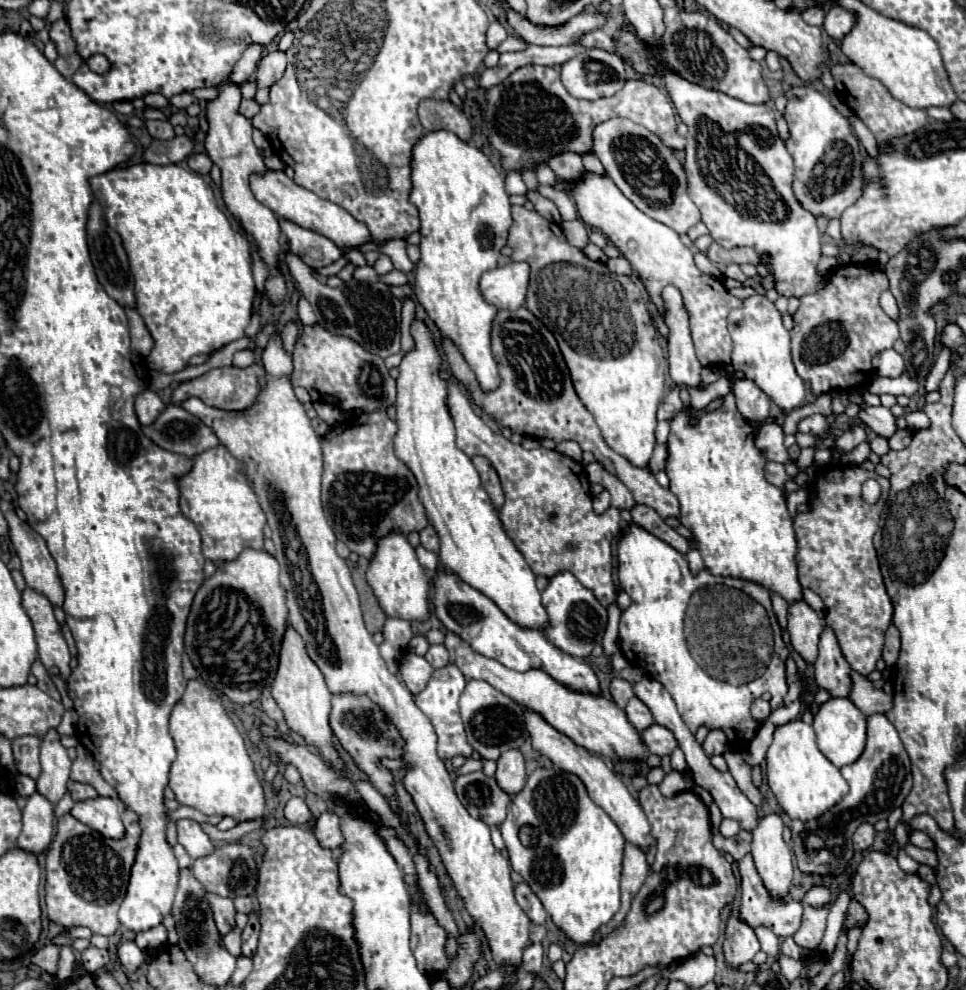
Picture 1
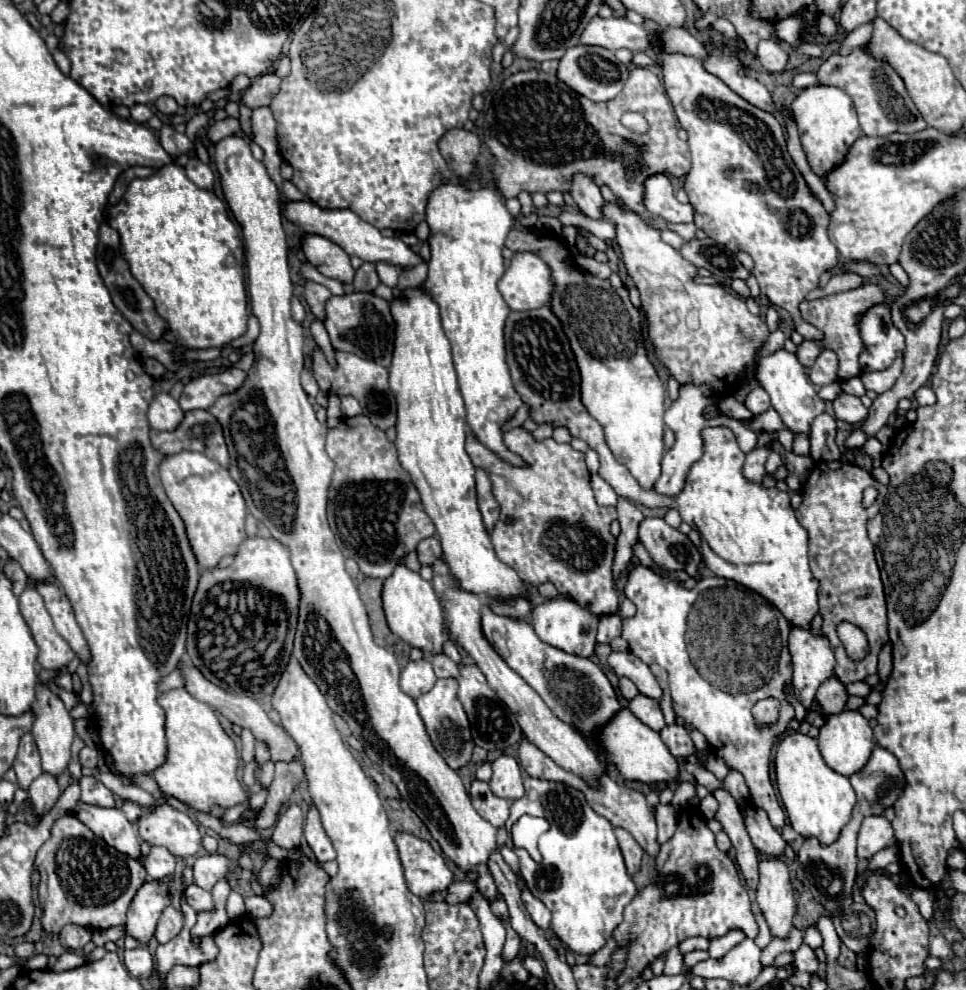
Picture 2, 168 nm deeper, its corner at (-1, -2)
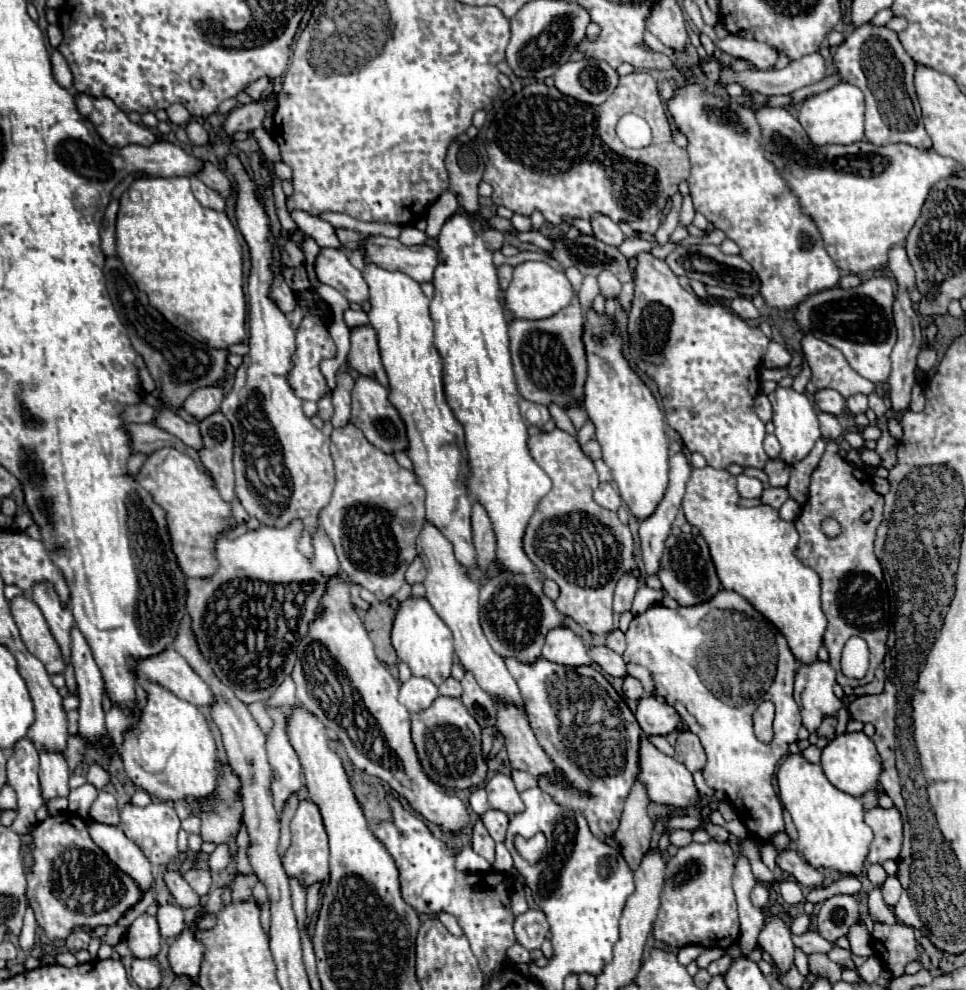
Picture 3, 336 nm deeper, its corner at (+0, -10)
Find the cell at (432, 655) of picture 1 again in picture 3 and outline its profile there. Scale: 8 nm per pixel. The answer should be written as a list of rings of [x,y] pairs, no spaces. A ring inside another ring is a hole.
[[[450,676],[448,680],[444,680],[444,682],[438,686],[438,692],[440,692],[442,696],[454,696],[454,698],[460,698],[462,686],[460,686],[458,680],[454,680],[454,678]]]

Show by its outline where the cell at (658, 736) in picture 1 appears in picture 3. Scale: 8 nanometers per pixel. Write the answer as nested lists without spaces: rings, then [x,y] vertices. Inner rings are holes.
[[[680,732],[674,750],[676,750],[674,758],[678,762],[682,762],[690,772],[696,772],[696,770],[704,768],[706,754],[704,754],[702,744],[700,744],[696,734],[692,734],[692,732]]]

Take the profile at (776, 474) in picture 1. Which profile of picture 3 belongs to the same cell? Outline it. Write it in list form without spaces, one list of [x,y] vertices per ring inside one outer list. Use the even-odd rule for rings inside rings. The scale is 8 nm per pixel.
[[[640,252],[636,256],[638,264],[634,268],[634,300],[632,300],[632,308],[630,308],[630,316],[628,316],[628,332],[630,332],[630,354],[634,358],[634,362],[638,364],[640,370],[644,370],[656,384],[658,384],[658,392],[662,396],[662,402],[664,402],[664,412],[666,412],[666,418],[668,418],[668,424],[680,434],[680,438],[684,440],[684,446],[688,448],[688,452],[700,452],[708,464],[712,468],[726,468],[730,464],[740,464],[740,466],[752,466],[752,468],[760,468],[764,470],[766,462],[770,460],[764,452],[764,436],[766,436],[766,430],[764,430],[764,422],[756,416],[756,412],[752,410],[754,406],[754,398],[758,394],[758,370],[760,370],[760,362],[762,362],[762,356],[766,352],[766,346],[768,346],[768,338],[762,334],[760,328],[754,328],[754,326],[748,326],[740,316],[736,316],[730,308],[722,306],[720,302],[710,302],[710,300],[702,300],[698,298],[694,292],[688,292],[684,290],[680,284],[678,284],[678,276],[668,268],[668,264],[656,256],[652,256],[650,252]]]

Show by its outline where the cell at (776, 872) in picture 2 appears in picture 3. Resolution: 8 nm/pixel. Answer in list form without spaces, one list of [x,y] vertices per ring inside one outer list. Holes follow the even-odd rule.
[[[774,916],[764,930],[758,936],[758,944],[762,950],[766,950],[776,966],[778,974],[786,972],[790,964],[794,962],[794,944],[792,944],[792,934],[790,934],[790,922],[782,920],[780,916]]]

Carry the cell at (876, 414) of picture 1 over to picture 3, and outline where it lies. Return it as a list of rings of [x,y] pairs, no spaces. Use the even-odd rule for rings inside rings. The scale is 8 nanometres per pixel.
[[[830,388],[818,390],[814,394],[814,400],[816,400],[816,404],[818,404],[818,408],[822,412],[828,412],[828,414],[838,416],[838,418],[840,416],[846,416],[846,398],[840,396],[840,392],[830,390]]]

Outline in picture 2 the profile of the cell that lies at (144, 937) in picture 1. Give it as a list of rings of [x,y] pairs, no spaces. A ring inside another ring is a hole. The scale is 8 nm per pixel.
[[[167,906],[159,918],[159,924],[157,924],[157,930],[155,930],[155,938],[159,944],[165,944],[169,940],[173,940],[181,928],[185,924],[185,918],[183,918],[183,912],[173,908],[173,906]]]

